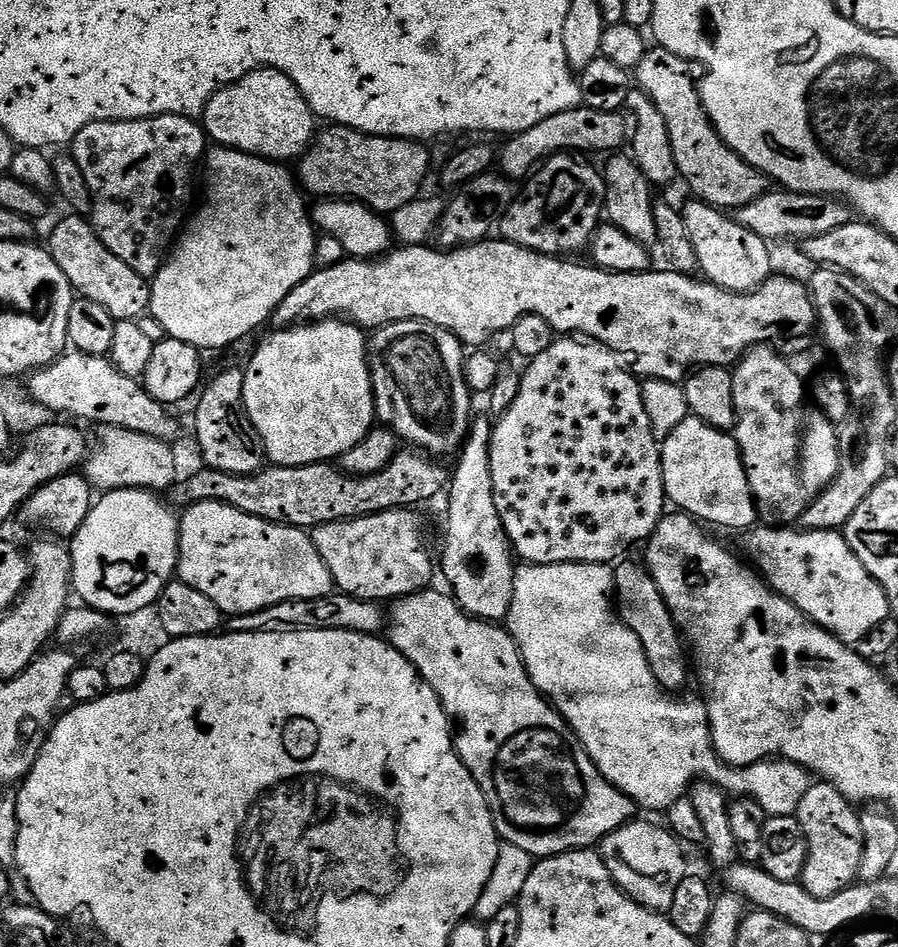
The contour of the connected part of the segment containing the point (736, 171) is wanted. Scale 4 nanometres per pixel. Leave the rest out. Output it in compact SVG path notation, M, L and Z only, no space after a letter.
M652 46L634 70L635 83L658 106L670 130L670 146L674 146L674 162L679 179L688 183L691 195L714 208L735 210L762 198L770 181L764 173L750 166L723 140L700 100L697 77L692 77L693 61L683 60L670 50Z

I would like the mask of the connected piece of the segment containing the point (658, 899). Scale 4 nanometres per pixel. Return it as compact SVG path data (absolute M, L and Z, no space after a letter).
M643 818L622 825L598 845L600 857L612 875L612 881L637 904L661 914L667 913L670 902L674 902L674 890L678 890L678 882L685 878L683 850L681 841L667 827L647 824Z

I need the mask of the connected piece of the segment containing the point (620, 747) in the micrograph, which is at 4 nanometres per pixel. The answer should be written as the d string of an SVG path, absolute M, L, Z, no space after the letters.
M529 564L515 569L513 584L513 600L510 602L508 615L506 617L506 630L512 636L513 642L518 646L520 657L528 668L528 677L532 685L538 689L551 703L557 712L571 726L580 745L588 751L588 757L594 762L594 766L610 783L622 794L626 794L636 803L637 809L649 808L652 812L663 813L674 802L678 802L691 789L696 781L715 784L725 794L731 794L736 798L747 798L758 802L762 810L768 816L795 816L798 806L802 802L802 794L806 794L810 783L810 774L802 766L798 766L789 760L773 758L760 760L757 764L751 764L745 768L729 768L724 761L716 757L716 751L712 745L712 735L708 725L708 706L703 699L676 700L675 695L669 694L660 687L660 683L654 678L650 666L646 662L646 654L642 650L642 642L638 642L638 634L630 630L620 621L619 615L614 607L614 589L612 586L613 569L607 564Z

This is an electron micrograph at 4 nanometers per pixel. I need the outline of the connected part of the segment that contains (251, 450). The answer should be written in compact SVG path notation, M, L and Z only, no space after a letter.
M228 368L220 372L212 381L203 385L199 393L200 401L196 404L196 440L200 443L200 452L204 455L203 463L214 470L222 470L235 476L252 476L261 471L266 464L264 443L260 440L254 422L250 422L244 405L244 368Z

